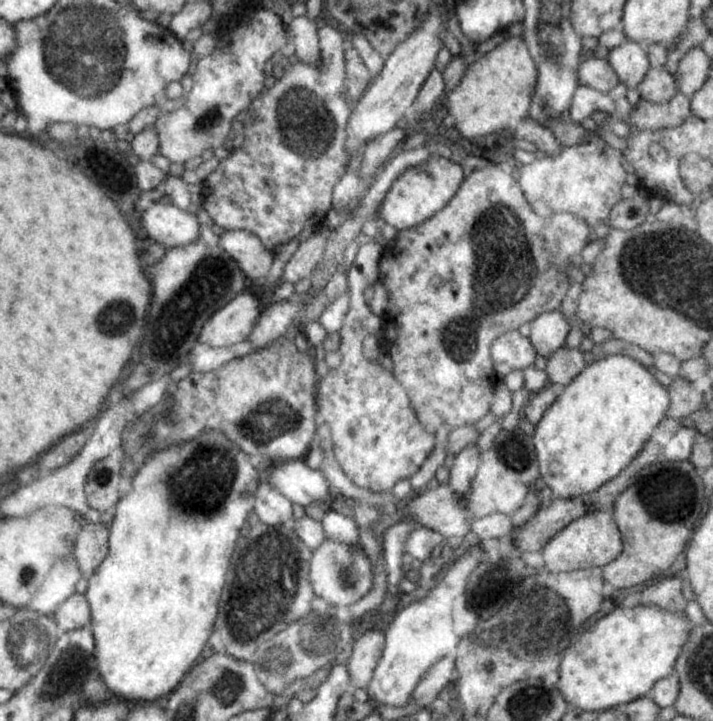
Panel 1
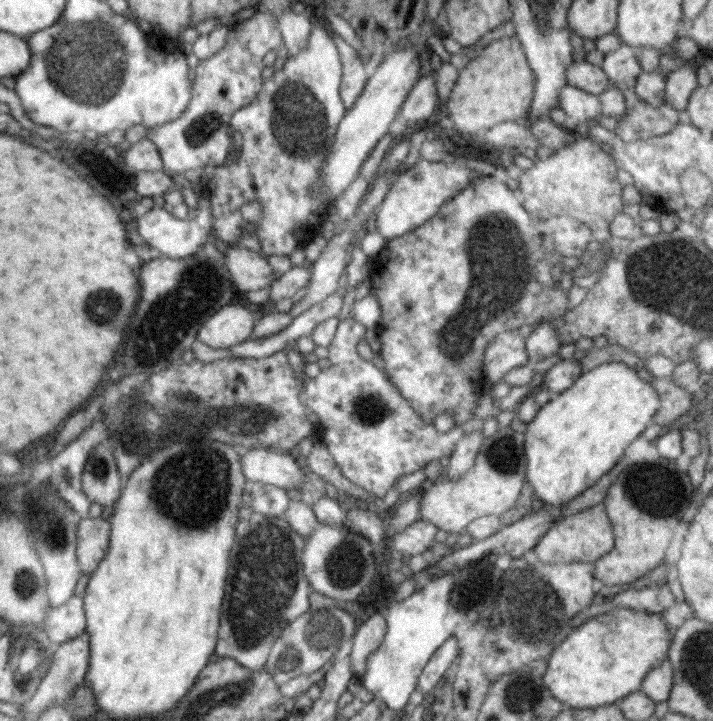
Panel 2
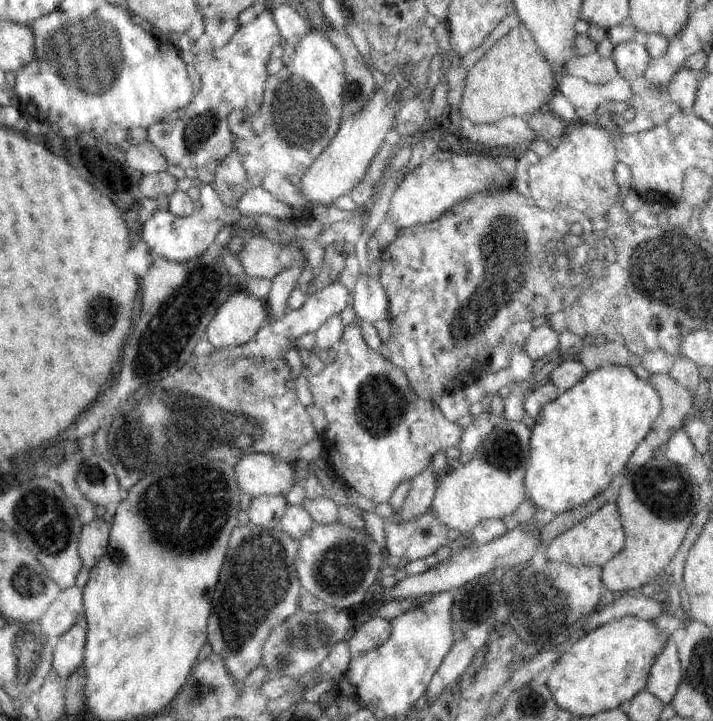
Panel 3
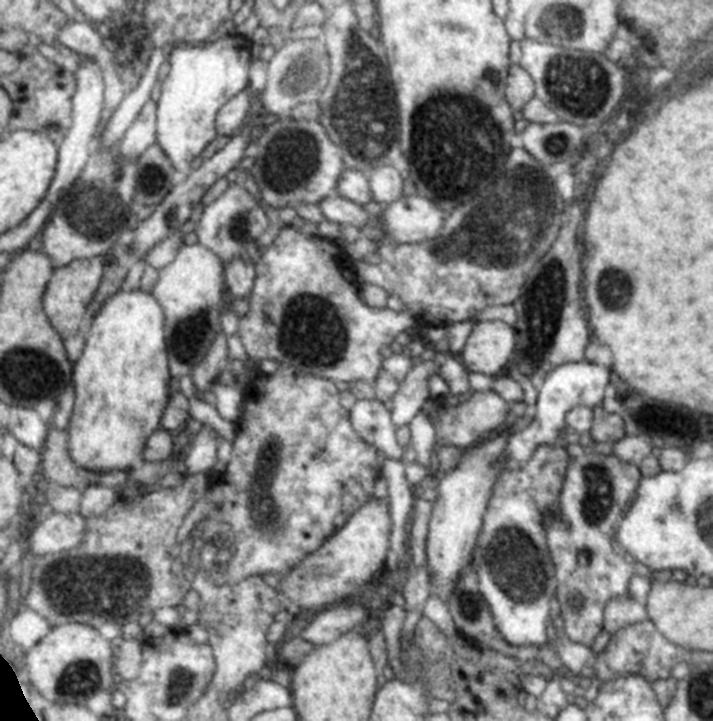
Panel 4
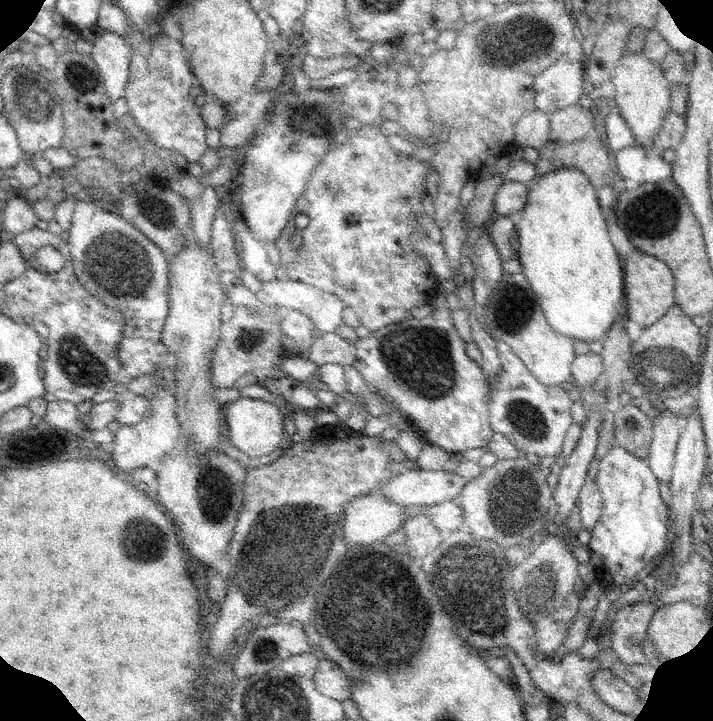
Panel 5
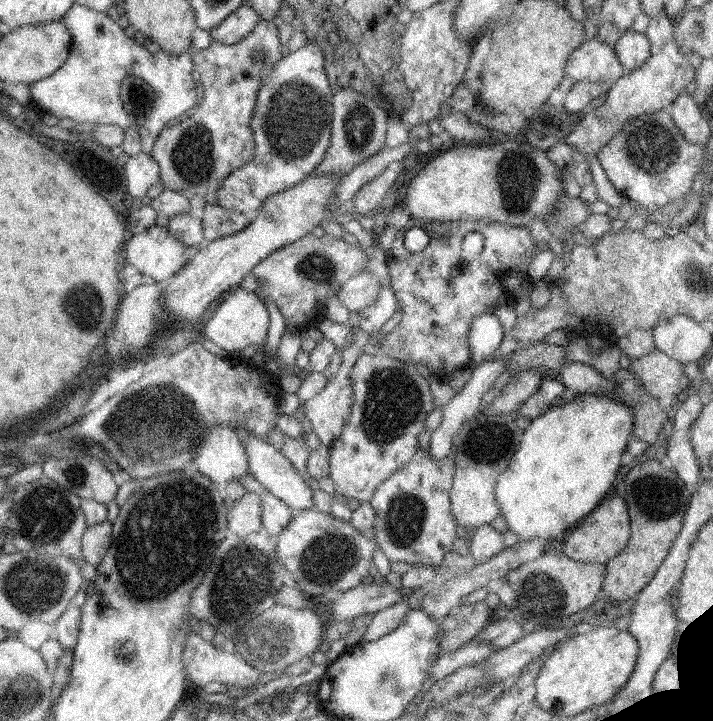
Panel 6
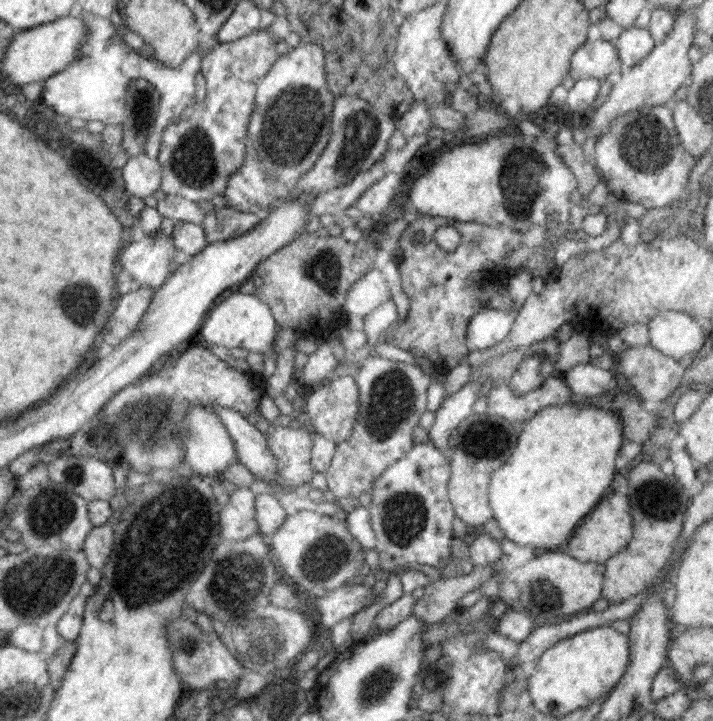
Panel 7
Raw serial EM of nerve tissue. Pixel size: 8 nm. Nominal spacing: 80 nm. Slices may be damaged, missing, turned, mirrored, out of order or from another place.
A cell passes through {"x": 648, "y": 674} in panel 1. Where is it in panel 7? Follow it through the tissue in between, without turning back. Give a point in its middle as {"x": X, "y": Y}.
{"x": 584, "y": 668}

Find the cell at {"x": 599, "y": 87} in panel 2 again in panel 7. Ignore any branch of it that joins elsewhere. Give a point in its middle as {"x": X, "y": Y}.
{"x": 595, "y": 59}

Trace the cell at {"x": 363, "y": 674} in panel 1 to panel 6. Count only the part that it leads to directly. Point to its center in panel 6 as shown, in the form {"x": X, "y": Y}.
{"x": 384, "y": 622}

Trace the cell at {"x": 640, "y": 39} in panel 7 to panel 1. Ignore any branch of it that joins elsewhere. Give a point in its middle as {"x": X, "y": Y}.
{"x": 628, "y": 60}

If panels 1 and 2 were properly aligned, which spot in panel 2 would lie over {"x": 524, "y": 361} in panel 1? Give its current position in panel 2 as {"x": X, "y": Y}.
{"x": 519, "y": 367}

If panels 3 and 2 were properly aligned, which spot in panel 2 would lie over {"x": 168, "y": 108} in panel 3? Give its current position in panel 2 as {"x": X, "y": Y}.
{"x": 168, "y": 114}

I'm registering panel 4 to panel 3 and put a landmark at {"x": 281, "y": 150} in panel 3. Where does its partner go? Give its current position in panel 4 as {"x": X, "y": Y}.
{"x": 515, "y": 519}

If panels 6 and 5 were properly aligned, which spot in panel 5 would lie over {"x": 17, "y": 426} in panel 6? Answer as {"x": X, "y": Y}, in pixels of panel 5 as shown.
{"x": 185, "y": 671}

